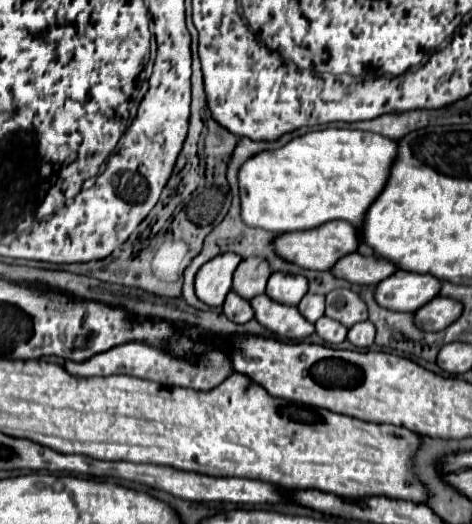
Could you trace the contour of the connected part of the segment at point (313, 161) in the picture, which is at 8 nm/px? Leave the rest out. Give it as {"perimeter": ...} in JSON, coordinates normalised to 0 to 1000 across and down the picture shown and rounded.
{"perimeter":[[[684,246],[621,265],[587,288],[557,288],[532,300],[506,326],[506,368],[511,368],[511,414],[532,433],[553,433],[583,445],[650,441],[693,422],[731,418],[761,437],[786,387],[811,365],[828,311],[841,296],[841,269],[799,254],[748,250],[748,246]]]}

